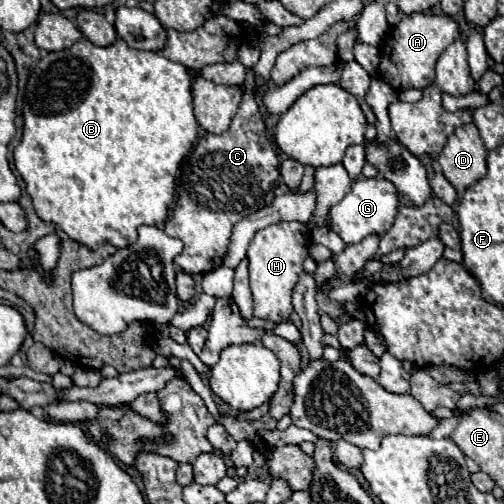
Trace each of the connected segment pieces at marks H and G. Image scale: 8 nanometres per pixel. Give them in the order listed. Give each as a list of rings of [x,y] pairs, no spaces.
[[[278,222],[258,230],[248,246],[246,260],[250,270],[250,288],[254,296],[254,316],[274,322],[288,320],[292,314],[292,288],[304,272],[302,262],[308,256],[308,226],[300,222]]]
[[[382,176],[376,178],[358,178],[348,192],[338,204],[330,208],[330,228],[346,242],[346,244],[356,244],[364,236],[370,234],[386,234],[396,218],[398,212],[398,192],[394,184]]]

